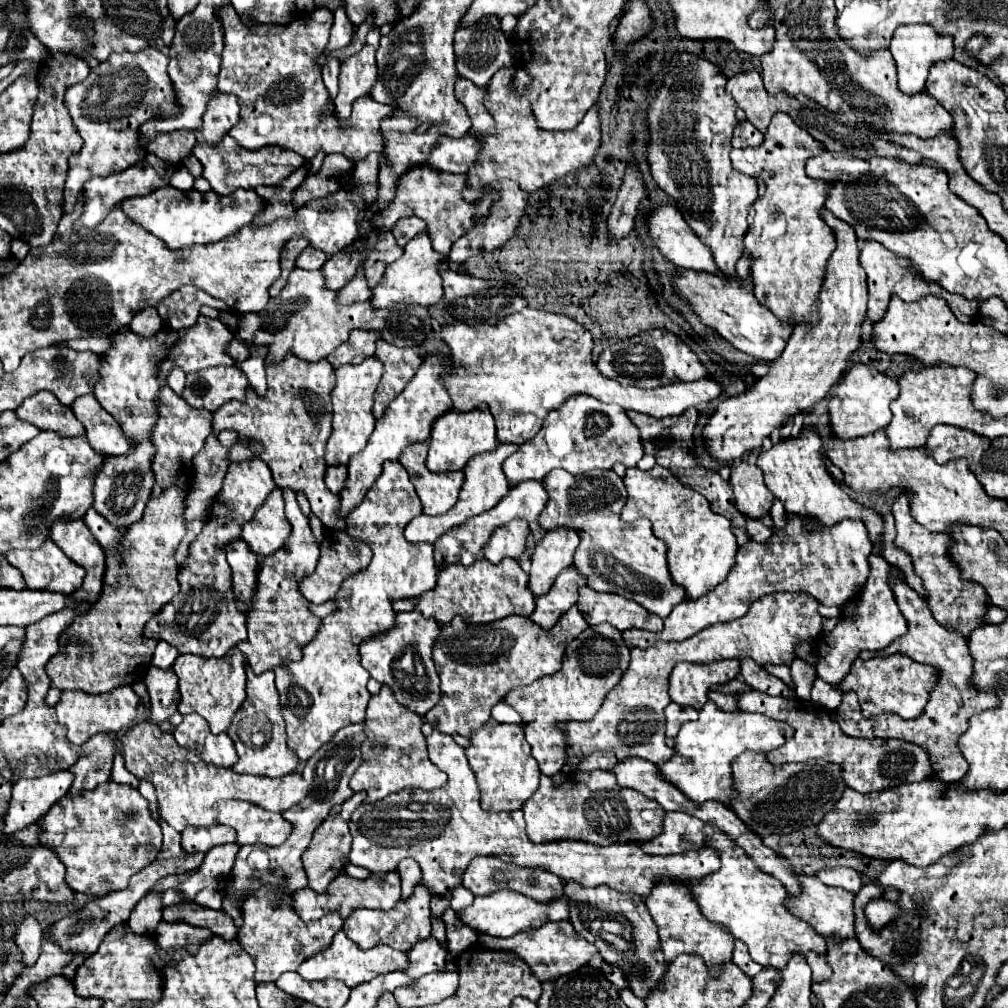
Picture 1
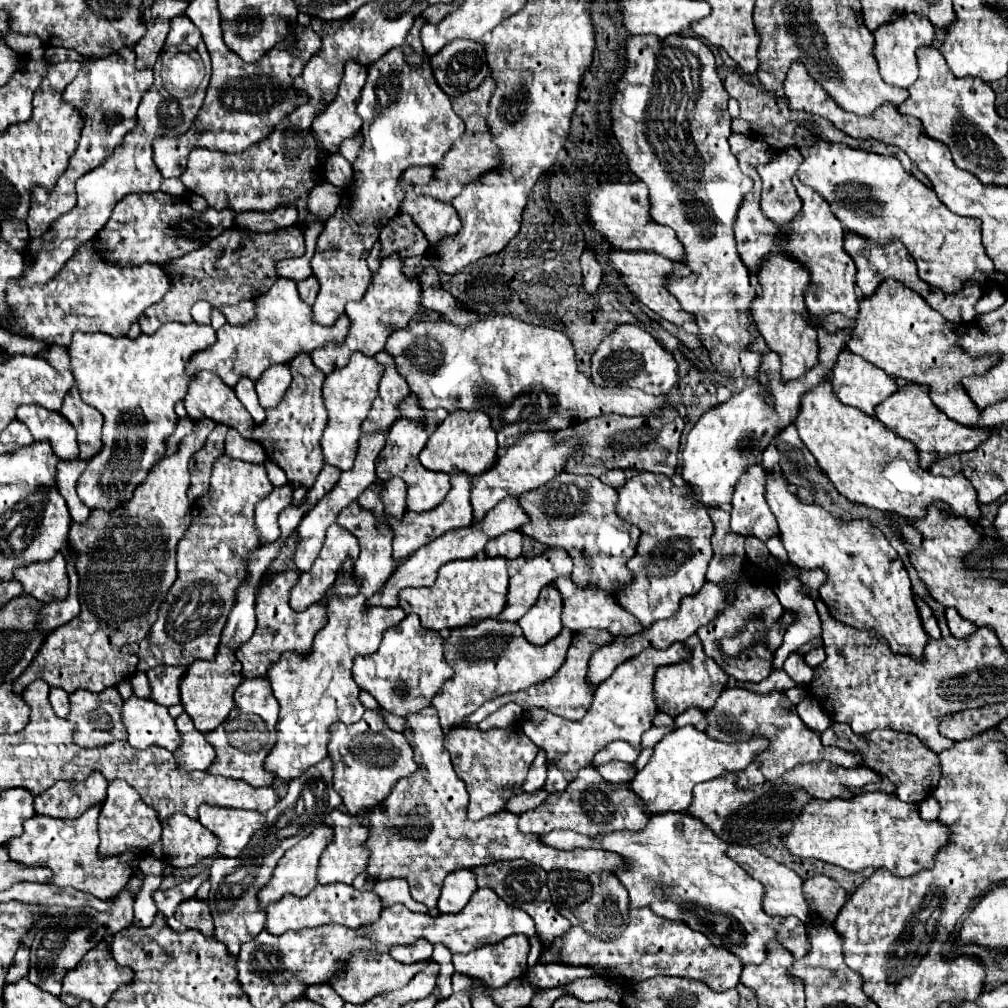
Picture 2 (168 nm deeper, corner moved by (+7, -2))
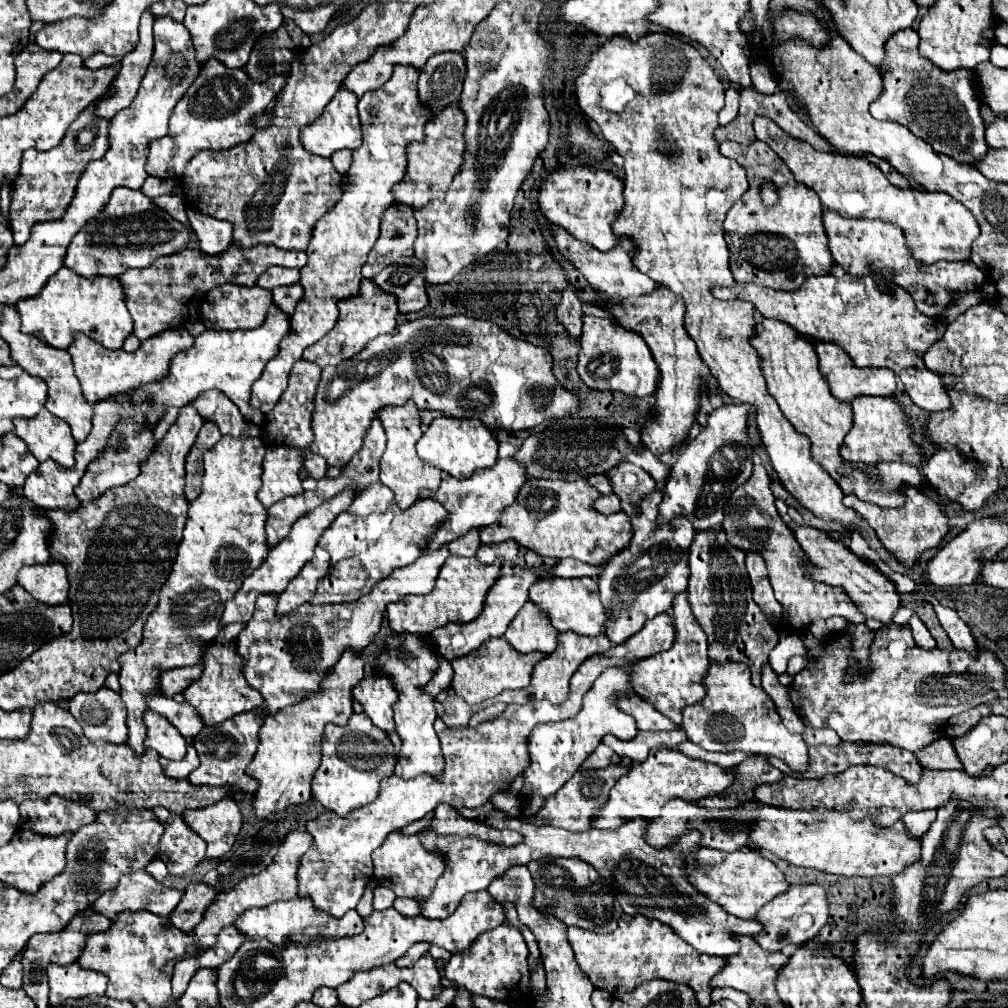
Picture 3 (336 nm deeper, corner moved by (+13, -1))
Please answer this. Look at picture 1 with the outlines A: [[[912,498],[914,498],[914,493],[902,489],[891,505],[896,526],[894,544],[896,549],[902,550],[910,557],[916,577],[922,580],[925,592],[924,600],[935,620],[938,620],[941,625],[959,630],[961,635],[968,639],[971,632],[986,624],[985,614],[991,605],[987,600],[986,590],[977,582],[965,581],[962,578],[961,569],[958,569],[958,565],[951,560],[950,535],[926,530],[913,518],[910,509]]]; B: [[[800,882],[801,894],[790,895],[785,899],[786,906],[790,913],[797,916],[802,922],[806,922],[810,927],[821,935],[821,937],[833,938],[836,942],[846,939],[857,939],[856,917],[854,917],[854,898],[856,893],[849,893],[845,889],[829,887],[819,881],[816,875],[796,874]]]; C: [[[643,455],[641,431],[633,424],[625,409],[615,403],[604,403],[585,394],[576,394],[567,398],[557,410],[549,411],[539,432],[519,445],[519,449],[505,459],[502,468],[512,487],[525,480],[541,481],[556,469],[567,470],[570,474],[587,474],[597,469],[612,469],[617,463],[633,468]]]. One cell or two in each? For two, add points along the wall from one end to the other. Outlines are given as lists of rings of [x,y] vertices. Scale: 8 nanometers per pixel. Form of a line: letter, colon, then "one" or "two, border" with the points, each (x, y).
A: one
B: one
C: one

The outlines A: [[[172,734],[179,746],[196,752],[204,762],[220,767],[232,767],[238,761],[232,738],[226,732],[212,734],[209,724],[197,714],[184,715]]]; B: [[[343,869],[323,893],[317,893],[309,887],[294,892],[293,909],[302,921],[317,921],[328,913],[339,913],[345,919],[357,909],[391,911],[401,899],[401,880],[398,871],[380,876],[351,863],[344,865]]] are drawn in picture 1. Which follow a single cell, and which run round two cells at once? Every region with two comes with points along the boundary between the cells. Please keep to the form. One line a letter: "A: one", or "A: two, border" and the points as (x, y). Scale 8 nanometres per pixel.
A: one
B: two, border (342, 872), (360, 879), (372, 873)

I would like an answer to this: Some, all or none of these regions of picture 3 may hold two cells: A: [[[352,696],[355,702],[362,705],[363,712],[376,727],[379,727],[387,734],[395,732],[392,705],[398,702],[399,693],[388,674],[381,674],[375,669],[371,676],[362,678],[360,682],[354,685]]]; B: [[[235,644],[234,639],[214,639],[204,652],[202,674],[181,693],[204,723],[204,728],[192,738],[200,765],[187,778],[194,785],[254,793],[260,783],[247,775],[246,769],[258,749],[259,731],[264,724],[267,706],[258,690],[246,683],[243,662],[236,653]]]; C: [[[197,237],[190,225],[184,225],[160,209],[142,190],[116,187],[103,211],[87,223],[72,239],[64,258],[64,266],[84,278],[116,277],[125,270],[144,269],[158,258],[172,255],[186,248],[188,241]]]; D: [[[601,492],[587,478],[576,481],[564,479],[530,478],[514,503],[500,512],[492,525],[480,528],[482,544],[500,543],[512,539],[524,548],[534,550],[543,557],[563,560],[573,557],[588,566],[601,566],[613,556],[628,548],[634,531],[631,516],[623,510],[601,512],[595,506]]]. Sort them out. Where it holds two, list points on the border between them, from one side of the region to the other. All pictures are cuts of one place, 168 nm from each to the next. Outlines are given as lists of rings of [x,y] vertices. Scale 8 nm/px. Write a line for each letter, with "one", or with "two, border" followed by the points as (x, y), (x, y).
A: one
B: two, border (262, 702), (249, 710), (234, 714), (226, 720), (204, 726)
C: one
D: one

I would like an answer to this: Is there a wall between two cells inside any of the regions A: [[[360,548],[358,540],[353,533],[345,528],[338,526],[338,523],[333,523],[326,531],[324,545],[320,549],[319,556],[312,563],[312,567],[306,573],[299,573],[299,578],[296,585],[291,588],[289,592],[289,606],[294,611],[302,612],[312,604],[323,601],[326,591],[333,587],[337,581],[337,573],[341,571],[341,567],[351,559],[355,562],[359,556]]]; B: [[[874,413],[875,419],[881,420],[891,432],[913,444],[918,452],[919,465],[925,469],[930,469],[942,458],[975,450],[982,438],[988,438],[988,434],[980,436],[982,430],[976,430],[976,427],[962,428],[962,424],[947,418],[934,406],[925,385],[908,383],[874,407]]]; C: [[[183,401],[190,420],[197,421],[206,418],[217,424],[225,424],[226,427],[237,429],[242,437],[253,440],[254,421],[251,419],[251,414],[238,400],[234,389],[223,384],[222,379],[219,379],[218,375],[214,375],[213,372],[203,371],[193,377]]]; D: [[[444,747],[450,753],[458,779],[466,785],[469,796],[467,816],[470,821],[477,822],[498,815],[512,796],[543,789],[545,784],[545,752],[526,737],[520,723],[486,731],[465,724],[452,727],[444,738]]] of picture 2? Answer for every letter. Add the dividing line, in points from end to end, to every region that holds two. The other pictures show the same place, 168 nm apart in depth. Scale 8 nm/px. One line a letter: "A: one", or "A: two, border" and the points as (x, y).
A: one
B: one
C: one
D: two, border (540, 750), (533, 759), (521, 784), (523, 791)

